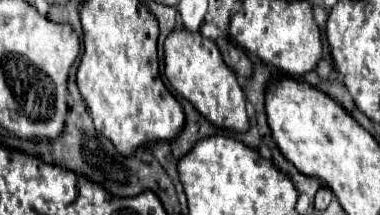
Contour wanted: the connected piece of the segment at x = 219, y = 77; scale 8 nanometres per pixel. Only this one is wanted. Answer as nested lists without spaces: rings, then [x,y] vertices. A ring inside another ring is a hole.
[[[175,29],[165,39],[165,75],[169,83],[181,93],[205,119],[213,125],[231,129],[231,131],[247,131],[249,117],[245,111],[245,93],[237,83],[233,71],[225,65],[215,41],[203,37],[199,31]]]

